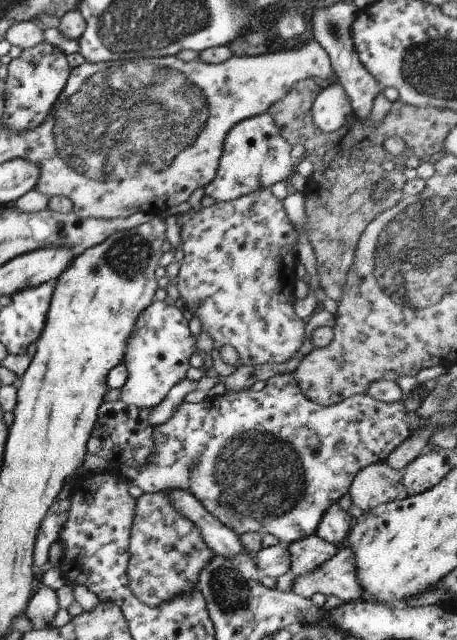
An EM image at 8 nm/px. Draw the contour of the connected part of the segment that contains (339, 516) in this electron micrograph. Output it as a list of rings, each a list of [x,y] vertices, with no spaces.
[[[337,502],[332,503],[322,513],[315,534],[329,543],[339,543],[348,534],[353,520],[353,517],[341,509]]]

